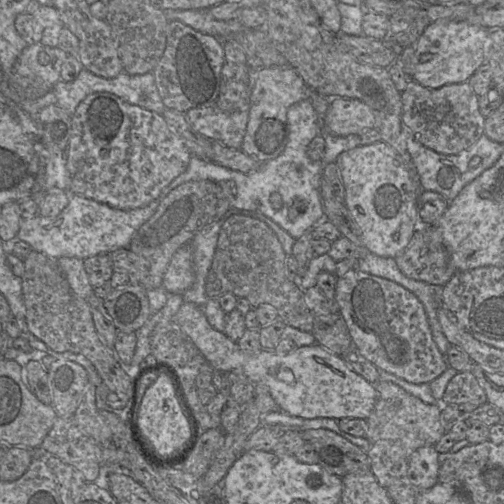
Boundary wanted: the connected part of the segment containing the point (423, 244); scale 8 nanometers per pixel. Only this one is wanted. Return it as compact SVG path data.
M435 225L420 226L395 262L409 278L443 287L457 272Z

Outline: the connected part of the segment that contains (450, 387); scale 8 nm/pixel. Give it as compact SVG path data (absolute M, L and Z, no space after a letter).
M470 371L458 372L448 383L441 405L465 404L482 405L487 401L484 389Z

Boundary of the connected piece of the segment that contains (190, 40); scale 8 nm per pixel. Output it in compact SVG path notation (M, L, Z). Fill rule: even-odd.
M171 20L168 23L165 51L152 73L164 105L186 113L189 109L216 103L219 96L221 70L226 63L223 40Z

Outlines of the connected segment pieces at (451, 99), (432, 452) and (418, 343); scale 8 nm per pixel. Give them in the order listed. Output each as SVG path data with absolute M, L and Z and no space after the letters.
M411 80L401 92L402 122L425 147L440 154L453 155L474 145L485 132L478 96L468 82L427 88Z
M423 446L408 457L408 477L418 491L432 488L438 481L439 453L434 446Z
M360 270L337 278L335 301L353 345L378 369L410 383L430 383L448 367L438 349L423 304L402 285Z

